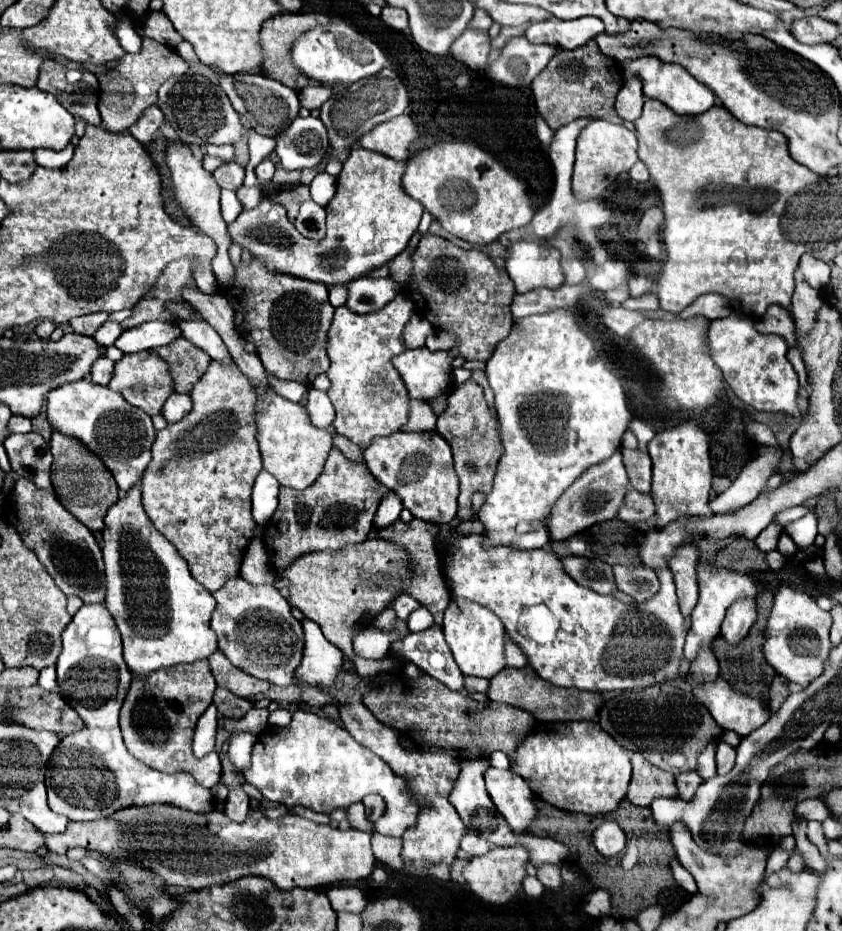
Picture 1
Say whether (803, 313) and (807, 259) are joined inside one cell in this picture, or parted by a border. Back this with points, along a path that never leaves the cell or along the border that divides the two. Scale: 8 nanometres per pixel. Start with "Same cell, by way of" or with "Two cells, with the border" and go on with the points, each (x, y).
Two cells, with the border (798, 273), (804, 277), (804, 280), (810, 286), (812, 286), (812, 288), (818, 290)

